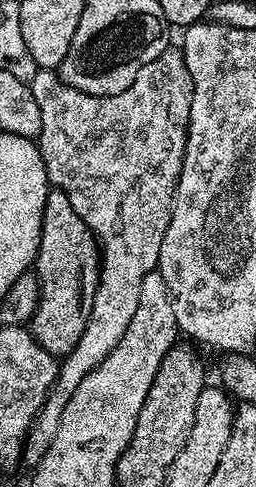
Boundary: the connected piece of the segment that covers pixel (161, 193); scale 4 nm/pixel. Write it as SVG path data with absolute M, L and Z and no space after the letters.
M170 47L163 51L163 55L159 55L159 59L151 59L151 63L147 63L147 67L135 75L135 83L131 83L131 87L119 95L96 97L84 93L66 85L52 69L38 69L31 88L42 115L41 134L36 138L36 143L49 176L49 184L54 189L63 190L67 199L71 199L75 215L87 223L97 238L101 255L101 274L87 327L79 343L75 343L73 350L60 362L53 389L29 428L29 436L25 438L24 464L35 467L55 437L67 403L71 395L75 395L75 387L79 387L86 375L99 367L103 359L107 359L115 343L123 339L123 331L127 331L135 315L135 307L139 307L143 279L147 279L147 275L157 268L159 247L163 247L163 235L167 231L167 223L171 223L173 200L177 194L185 144L189 138L193 76L185 66L184 52L180 48Z

